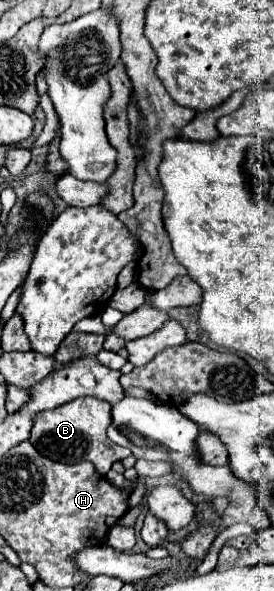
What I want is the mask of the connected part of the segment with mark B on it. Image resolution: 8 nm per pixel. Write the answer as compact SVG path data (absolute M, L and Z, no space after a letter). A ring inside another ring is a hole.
M80 397L70 403L64 403L62 407L56 407L52 411L42 411L36 417L36 423L30 433L30 443L44 453L52 461L60 463L82 463L92 461L96 471L100 475L106 475L112 467L112 463L128 457L132 451L122 449L114 443L108 443L106 429L110 425L110 403L96 399L96 397Z

